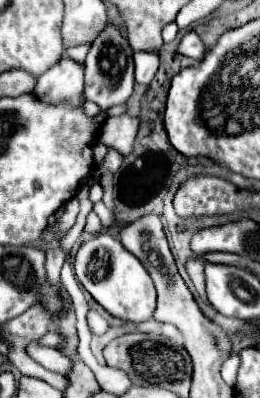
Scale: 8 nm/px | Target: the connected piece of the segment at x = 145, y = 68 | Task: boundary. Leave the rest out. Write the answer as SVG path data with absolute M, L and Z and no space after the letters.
M148 51L134 53L134 75L136 75L138 83L150 85L156 71L158 71L158 55L156 53L148 53Z

